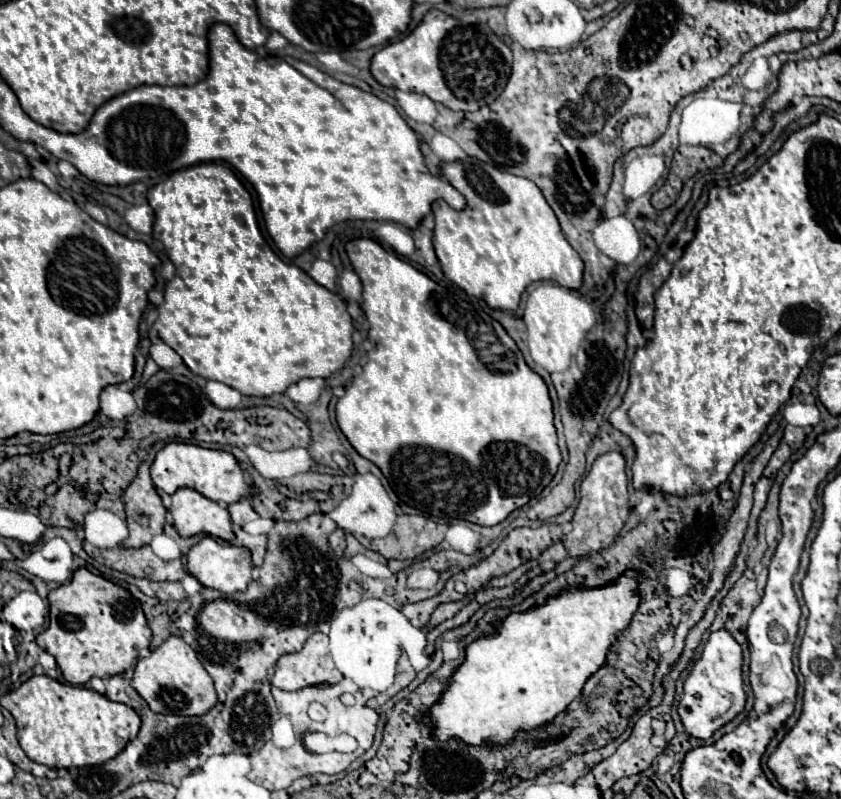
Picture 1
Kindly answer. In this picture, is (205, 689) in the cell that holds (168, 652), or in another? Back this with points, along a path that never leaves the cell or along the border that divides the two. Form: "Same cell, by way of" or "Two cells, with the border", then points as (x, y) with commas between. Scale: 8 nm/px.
Same cell, by way of (176, 658)

